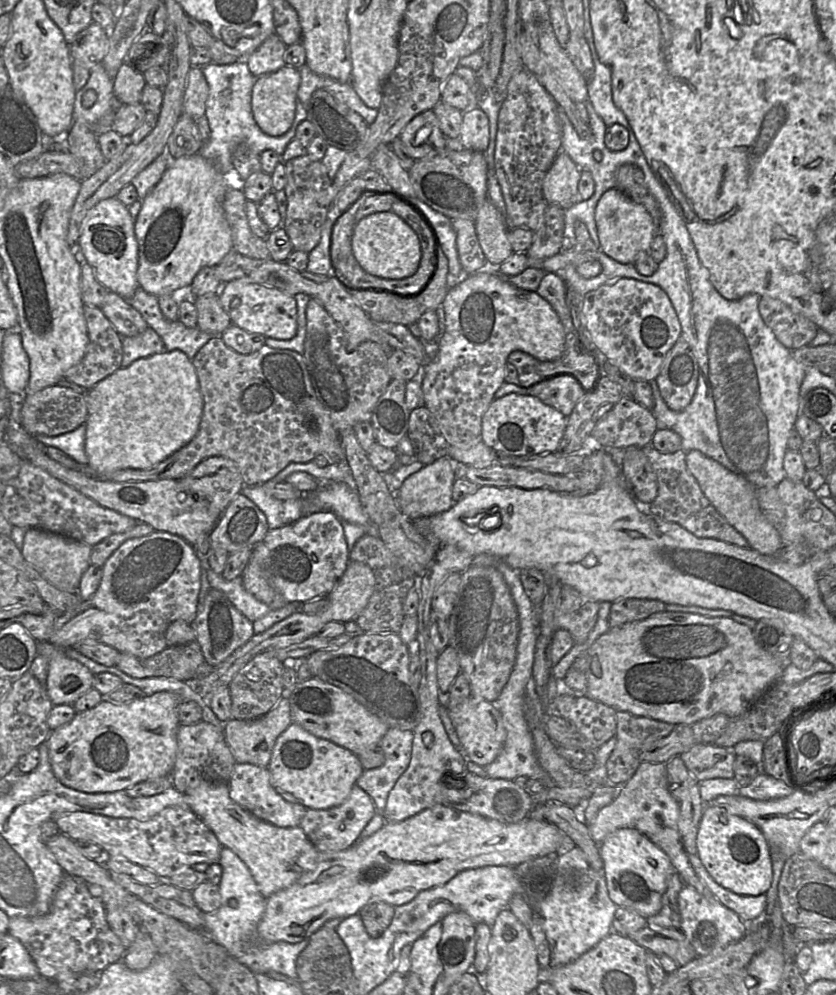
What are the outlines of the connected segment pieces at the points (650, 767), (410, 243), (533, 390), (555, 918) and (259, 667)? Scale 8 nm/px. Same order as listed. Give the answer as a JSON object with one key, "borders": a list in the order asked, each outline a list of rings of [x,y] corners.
{"borders":[[[[641,762],[634,775],[618,787],[615,799],[603,807],[588,826],[589,833],[595,842],[600,844],[617,829],[635,828],[636,822],[643,818],[650,818],[658,821],[662,826],[678,830],[680,803],[669,790],[665,763]]],[[[377,212],[358,221],[352,234],[352,252],[360,266],[369,274],[384,279],[403,279],[418,270],[421,243],[408,221],[394,212]]],[[[560,374],[526,388],[523,395],[534,396],[567,417],[586,392],[575,377]]],[[[573,846],[567,852],[559,852],[550,889],[534,909],[550,946],[550,966],[554,968],[576,960],[606,937],[612,931],[617,908],[609,897],[603,871],[592,869],[580,848]]],[[[266,651],[257,654],[235,674],[229,685],[229,692],[232,705],[232,719],[252,720],[266,715],[282,699],[282,662]]]]}

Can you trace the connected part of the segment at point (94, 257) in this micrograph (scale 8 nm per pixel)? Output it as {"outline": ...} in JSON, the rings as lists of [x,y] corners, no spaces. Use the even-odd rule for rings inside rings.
{"outline":[[[116,197],[96,204],[81,224],[81,234],[77,242],[95,272],[97,280],[122,298],[129,300],[136,289],[141,287],[137,280],[138,243],[135,237],[135,221],[128,207]]]}

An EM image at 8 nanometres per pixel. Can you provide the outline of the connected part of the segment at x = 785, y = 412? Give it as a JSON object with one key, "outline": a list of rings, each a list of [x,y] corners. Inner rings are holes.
{"outline":[[[670,200],[670,203],[665,203],[665,206],[662,206],[662,212],[660,211],[660,218],[657,226],[657,235],[661,235],[664,238],[664,241],[666,244],[666,255],[665,255],[665,258],[659,263],[657,270],[652,275],[640,274],[635,269],[634,264],[620,263],[612,259],[611,257],[607,256],[603,251],[575,249],[574,247],[564,248],[563,250],[559,251],[559,253],[544,259],[541,263],[531,263],[530,267],[539,267],[551,273],[556,272],[556,274],[558,274],[559,277],[565,282],[566,287],[569,290],[573,290],[574,292],[581,295],[582,297],[589,291],[596,290],[597,288],[606,284],[607,282],[612,282],[614,281],[614,279],[619,279],[619,278],[632,278],[646,283],[653,283],[658,285],[662,290],[664,290],[665,293],[668,295],[671,301],[671,304],[677,314],[678,320],[680,322],[681,336],[683,336],[683,338],[690,345],[691,350],[693,351],[697,359],[697,362],[699,365],[699,377],[698,377],[698,385],[696,388],[696,392],[693,396],[692,401],[683,411],[680,411],[680,412],[672,411],[667,407],[667,405],[665,404],[664,400],[661,397],[661,394],[659,392],[659,389],[657,387],[655,380],[649,382],[652,388],[652,395],[654,400],[652,413],[656,419],[657,428],[669,429],[676,432],[681,437],[681,450],[685,452],[688,452],[691,450],[700,451],[705,456],[720,463],[729,471],[744,477],[747,481],[749,481],[752,485],[754,485],[756,489],[777,487],[779,483],[786,478],[786,472],[783,467],[784,456],[788,451],[787,442],[788,442],[790,433],[795,427],[795,423],[798,416],[801,415],[800,388],[805,376],[806,366],[796,361],[792,357],[791,351],[786,347],[784,347],[776,339],[771,329],[765,325],[758,309],[760,296],[756,294],[748,294],[738,300],[727,300],[717,292],[717,290],[714,288],[714,286],[712,285],[709,279],[709,274],[707,269],[700,262],[696,248],[685,226],[685,223],[683,219],[679,216],[676,209],[674,208],[674,205],[671,202],[671,200]],[[589,260],[597,260],[601,264],[602,269],[601,269],[601,272],[595,277],[583,278],[577,273],[576,266],[583,262],[587,262]]]}

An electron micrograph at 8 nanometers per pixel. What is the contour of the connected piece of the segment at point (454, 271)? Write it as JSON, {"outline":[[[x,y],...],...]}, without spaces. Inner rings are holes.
{"outline":[[[417,197],[411,199],[428,217],[433,224],[440,242],[440,249],[448,258],[449,273],[456,277],[467,277],[459,262],[456,246],[456,232],[452,226],[452,219],[435,211]]]}

